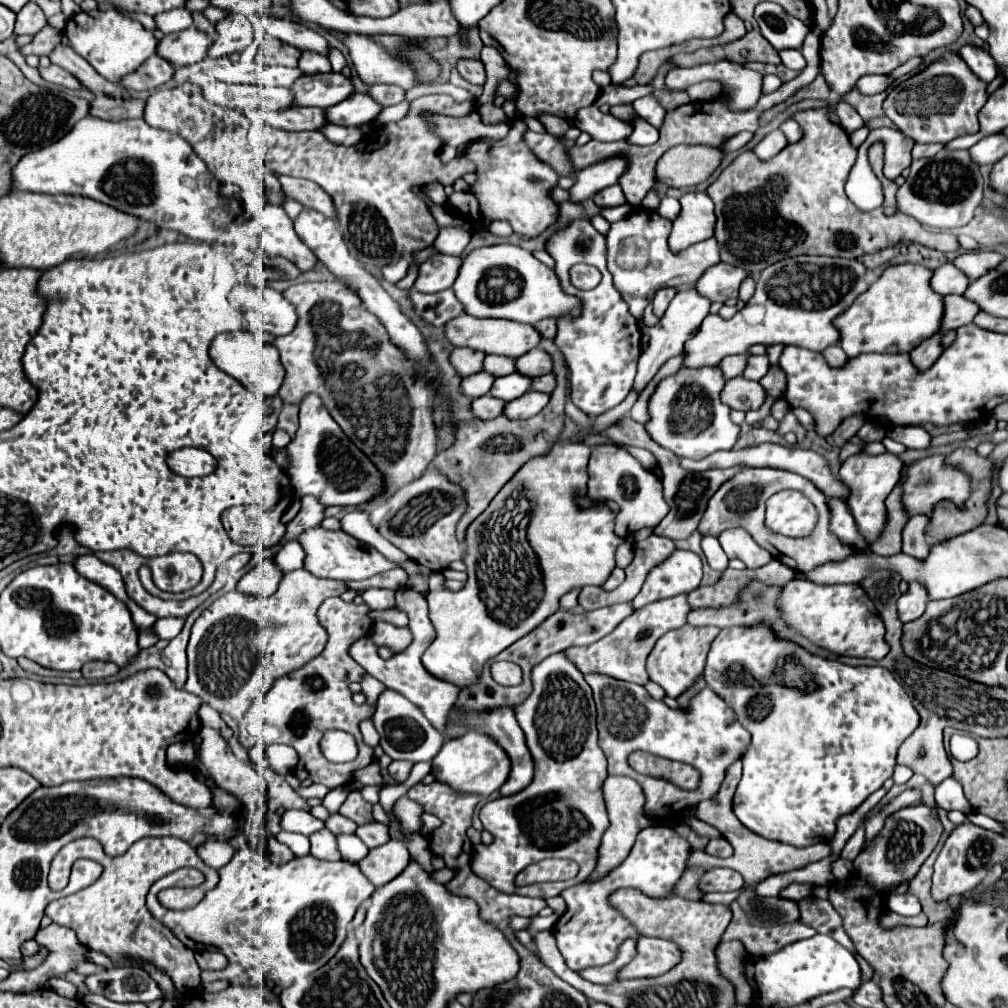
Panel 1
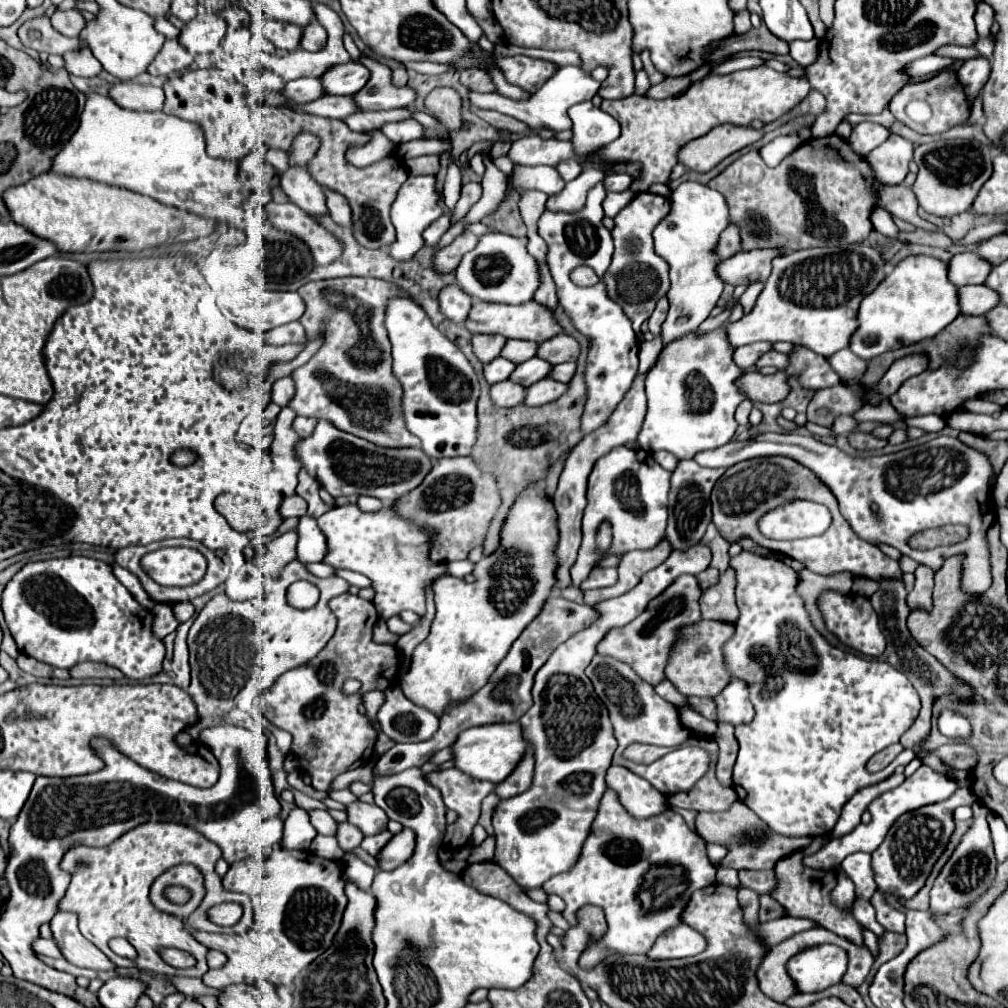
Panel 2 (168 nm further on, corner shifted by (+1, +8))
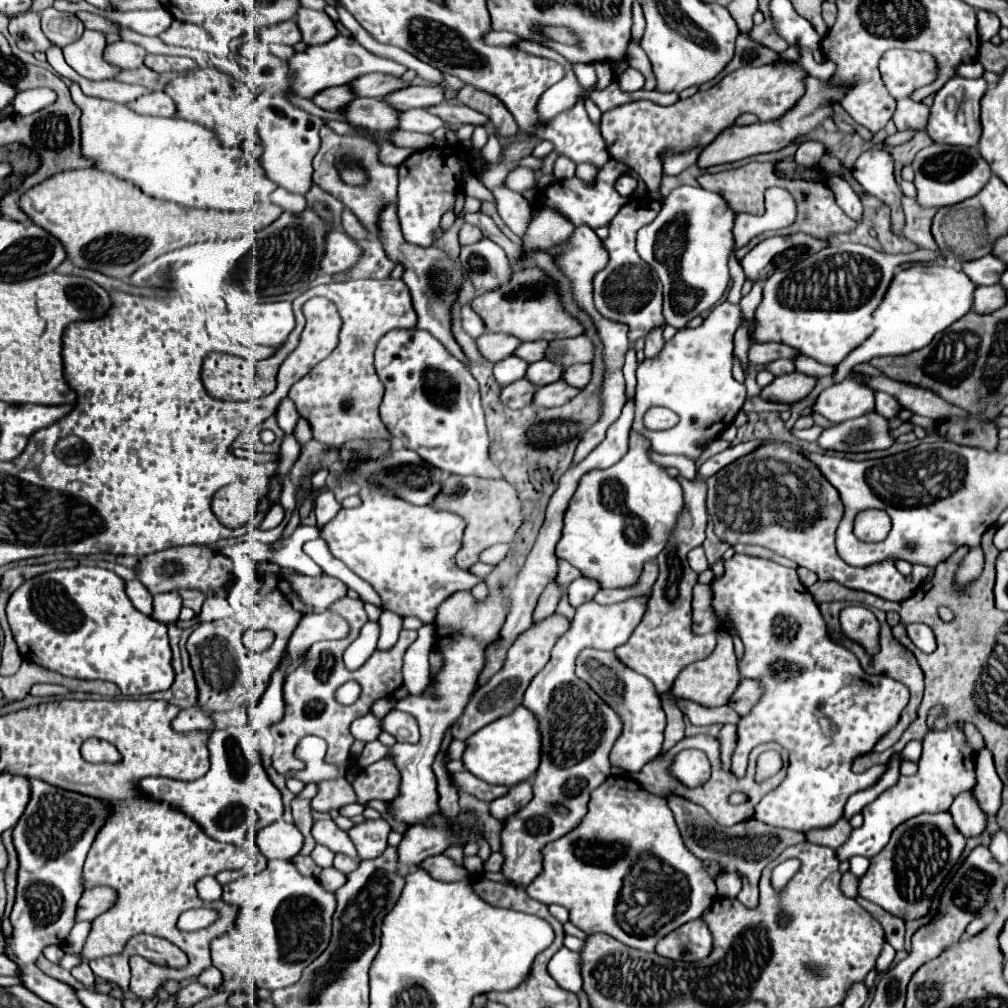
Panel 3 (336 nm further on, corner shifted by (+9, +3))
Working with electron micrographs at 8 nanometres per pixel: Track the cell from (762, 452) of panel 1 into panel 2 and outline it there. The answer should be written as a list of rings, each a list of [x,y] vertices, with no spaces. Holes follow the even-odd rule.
[[[767,432],[759,434],[751,440],[743,442],[727,442],[725,446],[703,450],[693,460],[699,466],[707,468],[729,468],[737,462],[749,458],[763,458],[763,456],[787,456],[805,468],[809,468],[837,498],[839,510],[845,520],[851,524],[857,536],[871,544],[891,544],[901,554],[911,556],[913,560],[939,570],[939,566],[953,554],[965,554],[965,566],[961,577],[961,589],[973,594],[983,594],[989,588],[989,550],[985,546],[985,530],[995,520],[995,510],[991,508],[991,492],[989,492],[989,478],[993,468],[985,454],[965,446],[957,438],[951,436],[937,436],[925,444],[913,446],[909,450],[887,454],[887,456],[867,456],[867,458],[851,458],[841,452],[837,446],[829,446],[813,436],[801,436],[795,432],[777,434]],[[891,462],[897,464],[897,478],[899,488],[893,494],[887,486],[887,468]],[[871,504],[879,506],[879,512],[871,510]],[[993,510],[993,516],[991,516]],[[945,524],[963,524],[969,528],[969,536],[951,546],[937,546],[933,550],[919,550],[909,546],[909,538],[917,532],[927,528],[939,528]]]

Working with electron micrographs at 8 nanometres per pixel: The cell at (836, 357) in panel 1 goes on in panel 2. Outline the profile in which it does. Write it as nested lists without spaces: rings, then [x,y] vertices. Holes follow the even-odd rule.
[[[843,348],[829,356],[831,368],[841,376],[845,384],[857,384],[863,378],[863,372],[867,370],[867,360],[857,358],[849,348]]]

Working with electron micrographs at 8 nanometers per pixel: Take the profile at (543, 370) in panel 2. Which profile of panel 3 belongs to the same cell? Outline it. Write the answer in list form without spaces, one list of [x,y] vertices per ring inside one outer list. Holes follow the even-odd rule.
[[[541,359],[541,361],[533,363],[533,365],[529,365],[527,377],[535,385],[549,385],[549,383],[559,381],[563,373],[565,373],[565,367],[563,365],[553,363],[553,361],[547,361],[547,359]]]

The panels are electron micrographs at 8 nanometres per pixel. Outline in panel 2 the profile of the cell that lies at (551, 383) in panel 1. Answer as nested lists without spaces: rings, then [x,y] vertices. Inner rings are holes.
[[[567,362],[567,364],[559,364],[551,370],[551,378],[553,380],[559,380],[559,382],[569,382],[575,374],[575,362]]]

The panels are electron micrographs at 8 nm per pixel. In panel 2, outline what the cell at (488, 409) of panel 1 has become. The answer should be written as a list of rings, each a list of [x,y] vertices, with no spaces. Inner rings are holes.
[[[505,380],[505,382],[493,384],[491,390],[489,390],[489,396],[491,396],[491,400],[493,400],[495,406],[511,408],[511,406],[517,406],[517,404],[523,402],[525,388],[523,386],[517,386],[511,380]]]

